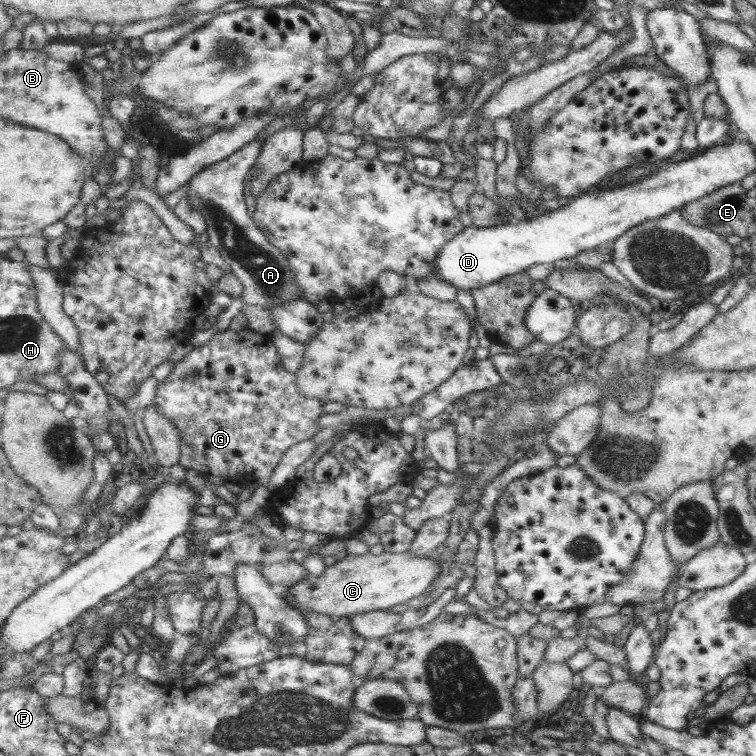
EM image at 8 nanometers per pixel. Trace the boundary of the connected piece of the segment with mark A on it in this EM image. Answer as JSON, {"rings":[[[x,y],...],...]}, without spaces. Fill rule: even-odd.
{"rings":[[[264,140],[249,141],[230,158],[221,160],[195,175],[187,188],[191,208],[195,208],[206,219],[209,242],[230,266],[243,283],[242,302],[271,309],[275,305],[287,305],[301,299],[301,285],[295,269],[279,247],[273,246],[264,232],[249,216],[245,202],[245,178],[258,162],[264,147]]]}

